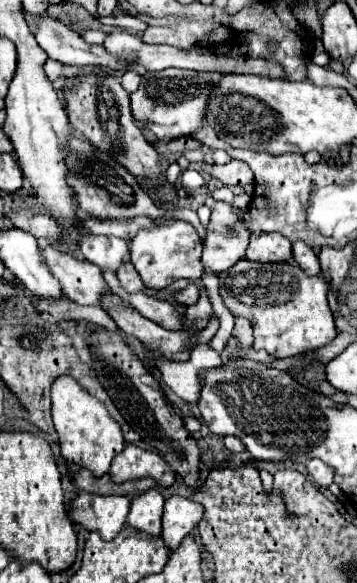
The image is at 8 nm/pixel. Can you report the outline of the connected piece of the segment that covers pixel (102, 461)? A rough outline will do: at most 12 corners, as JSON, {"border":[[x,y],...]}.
{"border":[[68,374],[50,394],[60,454],[106,474],[126,446],[106,406]]}

